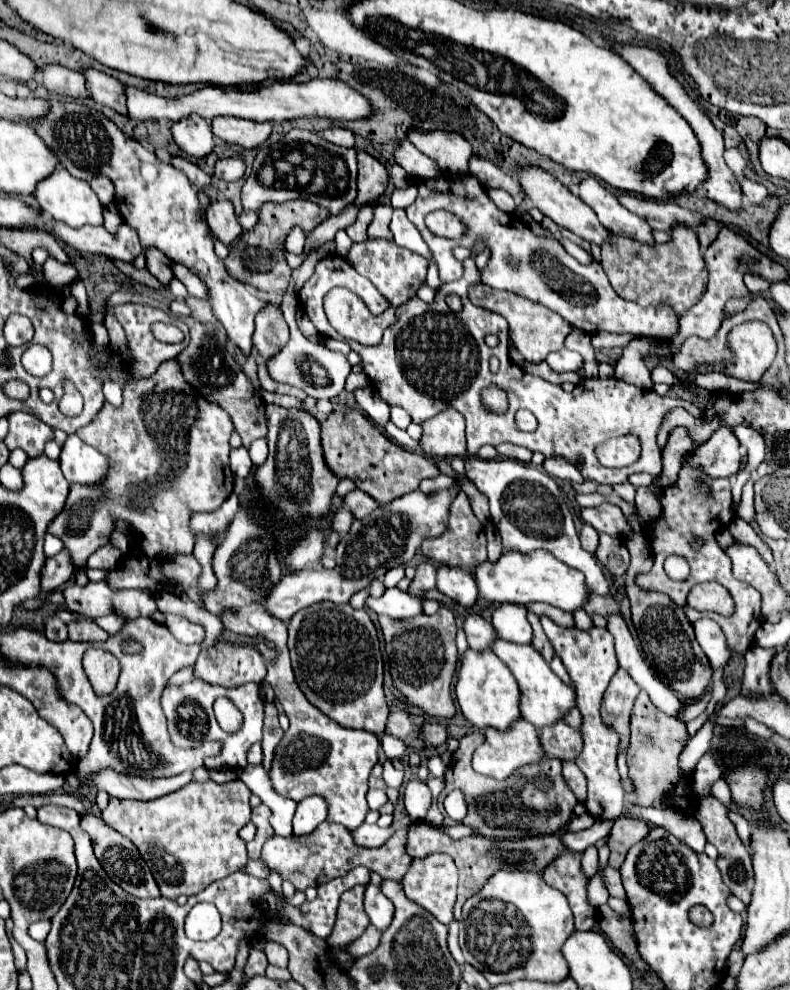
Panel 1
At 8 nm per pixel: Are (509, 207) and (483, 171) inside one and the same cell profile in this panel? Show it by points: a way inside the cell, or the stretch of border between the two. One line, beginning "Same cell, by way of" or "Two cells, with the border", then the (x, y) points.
Two cells, with the border (486, 189), (503, 189), (506, 190), (509, 194), (511, 194), (511, 196), (513, 196), (514, 199), (519, 200)

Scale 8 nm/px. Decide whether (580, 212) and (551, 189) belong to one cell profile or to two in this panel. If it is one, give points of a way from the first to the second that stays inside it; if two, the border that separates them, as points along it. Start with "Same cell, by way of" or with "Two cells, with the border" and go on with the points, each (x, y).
Same cell, by way of (564, 205)

